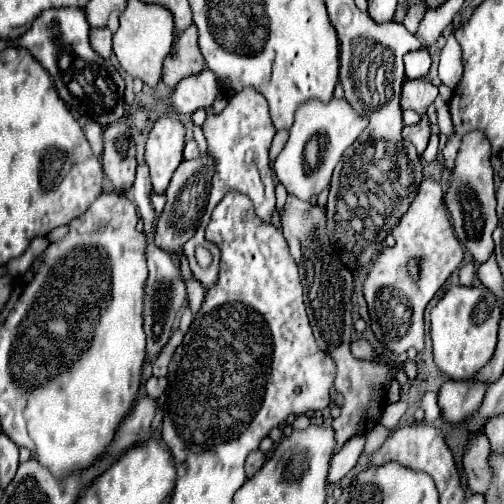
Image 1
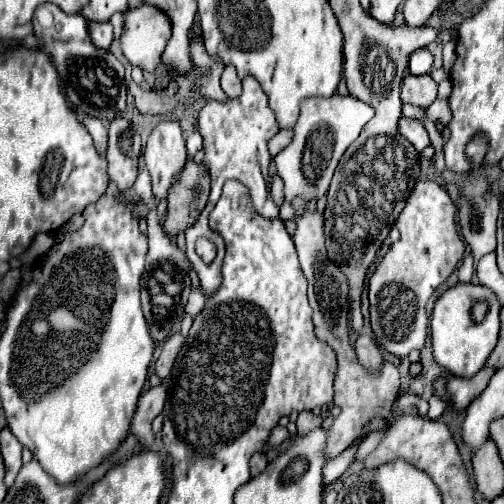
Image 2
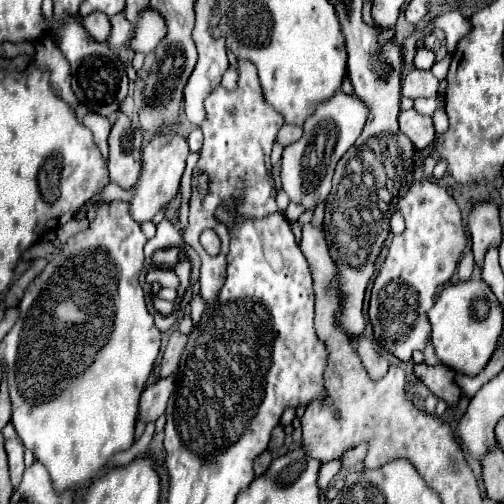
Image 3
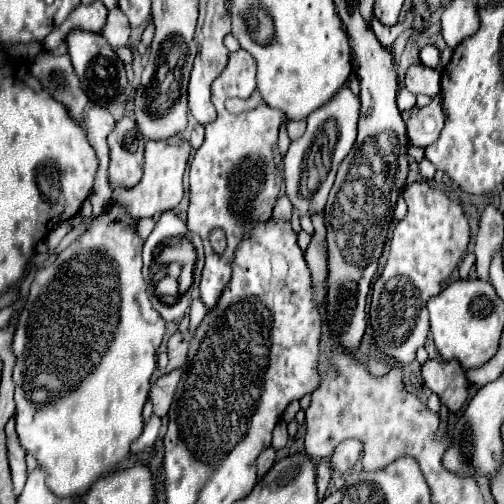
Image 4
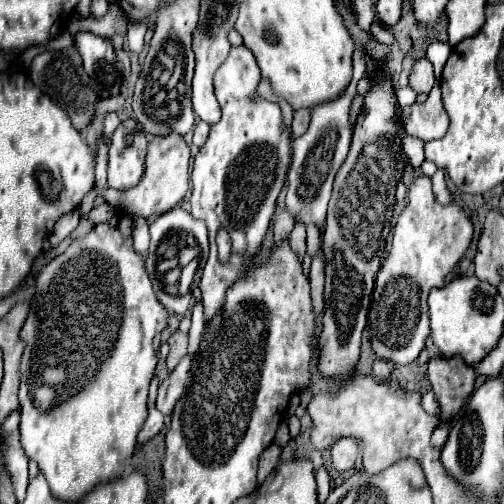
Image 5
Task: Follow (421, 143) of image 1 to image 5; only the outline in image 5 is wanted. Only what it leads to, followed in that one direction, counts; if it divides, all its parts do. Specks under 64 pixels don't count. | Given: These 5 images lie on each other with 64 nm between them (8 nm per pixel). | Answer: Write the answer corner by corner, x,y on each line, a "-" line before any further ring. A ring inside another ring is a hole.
432,88
424,104
414,104
414,106
402,108
400,112
402,112
404,132
422,142
442,138
448,128
448,116
442,106
440,88

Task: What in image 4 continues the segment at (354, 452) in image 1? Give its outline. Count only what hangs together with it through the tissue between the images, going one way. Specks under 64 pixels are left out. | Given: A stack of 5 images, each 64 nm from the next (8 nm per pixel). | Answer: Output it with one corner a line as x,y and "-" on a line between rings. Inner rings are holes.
320,462
320,464
318,464
316,484
318,484
318,496
320,496
320,500
324,498
324,492
328,490
328,482
330,482
330,478
332,478
332,472
334,472
334,468
330,466
330,462

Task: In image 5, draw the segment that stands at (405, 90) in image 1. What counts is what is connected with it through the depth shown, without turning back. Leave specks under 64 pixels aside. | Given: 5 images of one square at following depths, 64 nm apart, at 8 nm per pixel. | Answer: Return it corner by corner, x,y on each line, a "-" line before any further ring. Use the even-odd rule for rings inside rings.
420,58
416,60
416,64
412,66
412,72
410,72
410,88
414,92
430,92
434,86
438,84
436,76
434,76
434,70
432,70
432,64
428,64
426,58

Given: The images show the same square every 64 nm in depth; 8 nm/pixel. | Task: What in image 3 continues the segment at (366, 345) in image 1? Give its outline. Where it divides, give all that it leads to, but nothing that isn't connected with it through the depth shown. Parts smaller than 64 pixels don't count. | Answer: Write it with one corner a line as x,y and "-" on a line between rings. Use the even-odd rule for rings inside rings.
360,336
356,352
358,352
358,356
360,356
360,360
362,360
362,364
364,364
370,378
382,378
386,374
390,362
384,358
384,354
380,354
376,350
372,340
368,340
366,336

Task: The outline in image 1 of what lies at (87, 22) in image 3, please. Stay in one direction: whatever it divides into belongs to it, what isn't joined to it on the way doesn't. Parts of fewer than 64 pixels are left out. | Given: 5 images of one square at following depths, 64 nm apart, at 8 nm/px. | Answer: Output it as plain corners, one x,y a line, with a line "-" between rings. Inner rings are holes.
92,28
90,30
90,46
104,60
110,60
110,56
112,56
112,34
110,34
110,30
108,28

